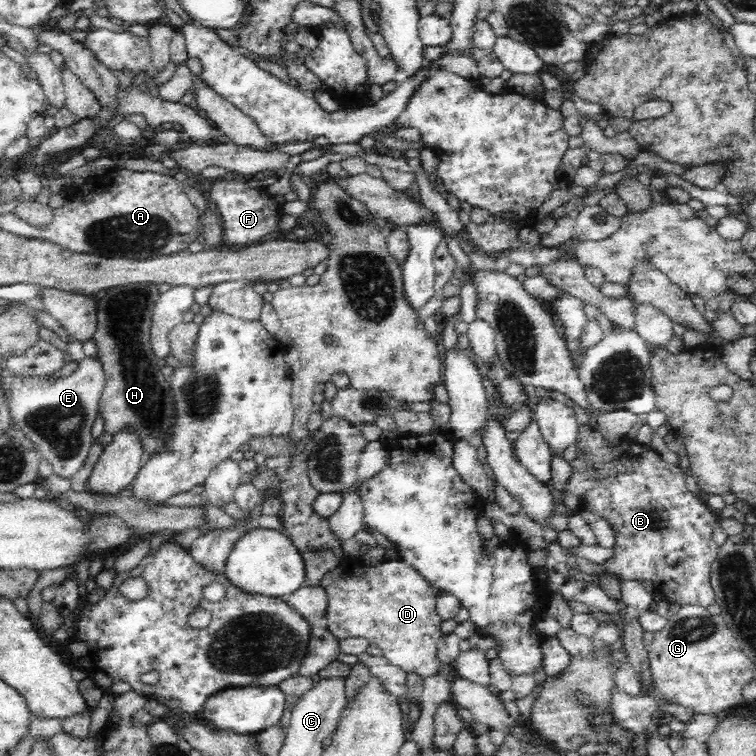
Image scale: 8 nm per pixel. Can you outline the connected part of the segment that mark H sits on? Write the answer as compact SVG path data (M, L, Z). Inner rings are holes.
M133 282L107 290L108 294L98 300L98 326L92 338L104 369L100 416L105 432L113 436L125 431L134 433L142 443L142 455L149 460L163 454L171 444L178 415L173 387L162 374L151 349L151 320L161 295L158 285Z

